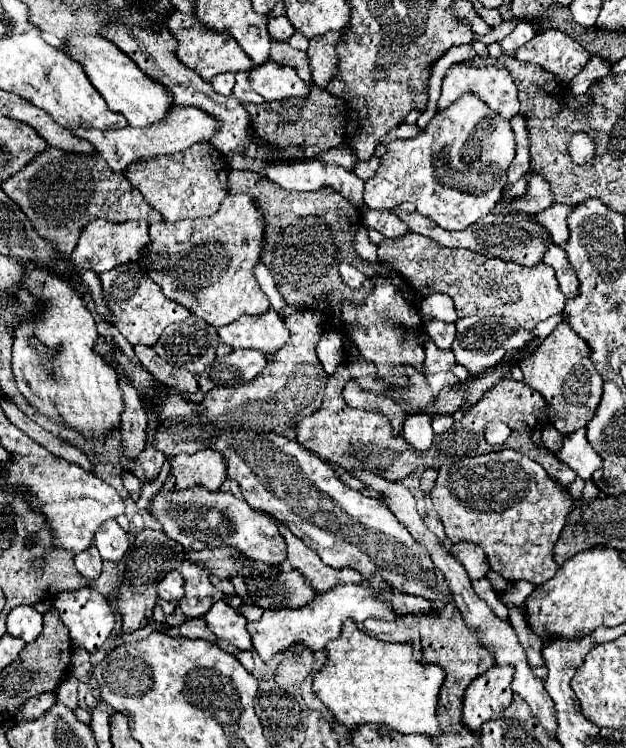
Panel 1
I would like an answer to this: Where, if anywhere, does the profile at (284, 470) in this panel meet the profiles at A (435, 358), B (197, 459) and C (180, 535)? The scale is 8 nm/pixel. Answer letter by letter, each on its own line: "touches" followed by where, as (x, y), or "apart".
A: apart
B: touches (224, 457)
C: touches (257, 509)

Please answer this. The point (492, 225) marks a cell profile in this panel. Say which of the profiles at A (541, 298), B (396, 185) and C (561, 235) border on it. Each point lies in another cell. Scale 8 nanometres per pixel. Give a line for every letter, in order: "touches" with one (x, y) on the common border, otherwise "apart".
A: touches (473, 251)
B: touches (449, 229)
C: touches (542, 226)

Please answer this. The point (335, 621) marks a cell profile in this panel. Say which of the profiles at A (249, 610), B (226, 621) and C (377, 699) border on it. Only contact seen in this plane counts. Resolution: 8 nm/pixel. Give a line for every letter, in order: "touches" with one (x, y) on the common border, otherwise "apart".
A: touches (259, 617)
B: touches (249, 634)
C: touches (341, 629)

